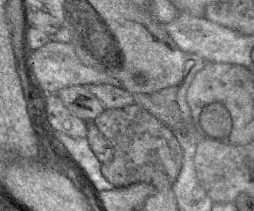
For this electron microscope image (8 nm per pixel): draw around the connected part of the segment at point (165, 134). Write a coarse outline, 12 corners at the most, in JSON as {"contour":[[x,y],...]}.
{"contour":[[137,103],[93,120],[114,156],[116,187],[172,188],[182,168],[173,132]]}

